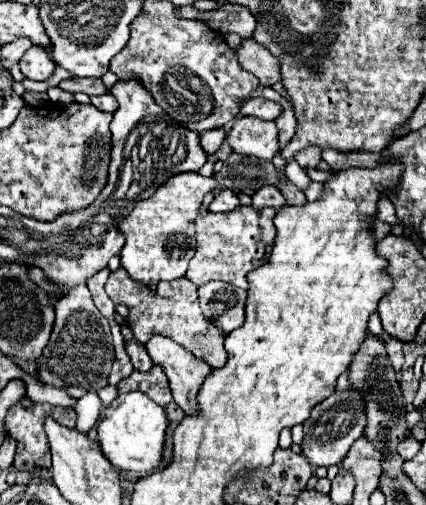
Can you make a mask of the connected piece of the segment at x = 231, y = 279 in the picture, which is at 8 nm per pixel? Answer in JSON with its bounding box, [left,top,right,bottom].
[186,206,277,290]

